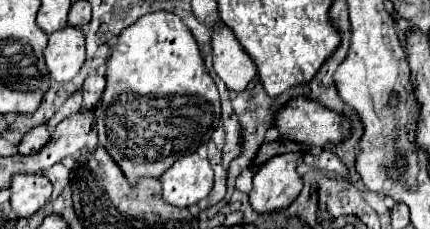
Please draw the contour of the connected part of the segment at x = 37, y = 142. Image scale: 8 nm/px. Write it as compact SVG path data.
M41 124L41 126L37 126L37 128L31 128L25 136L23 136L23 140L19 142L19 146L17 146L17 150L21 152L21 154L33 154L33 152L37 152L47 140L49 140L49 130L47 130L47 126L45 124Z

